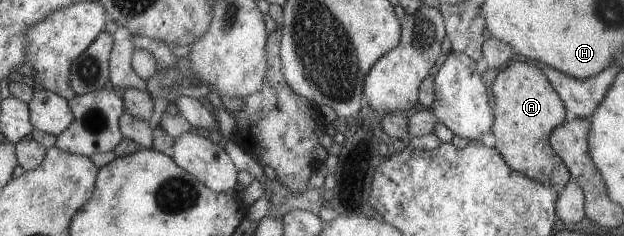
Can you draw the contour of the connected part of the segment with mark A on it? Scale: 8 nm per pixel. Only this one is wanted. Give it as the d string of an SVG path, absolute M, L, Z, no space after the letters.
M515 61L506 65L492 82L494 123L489 129L491 144L510 169L523 176L562 191L568 180L568 170L548 146L548 134L564 121L564 108L559 94L552 89L540 68Z

